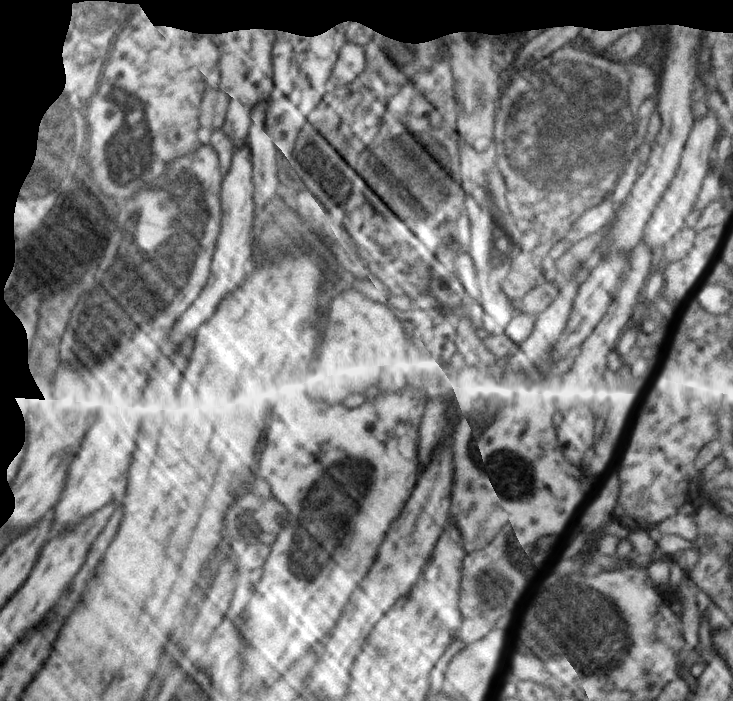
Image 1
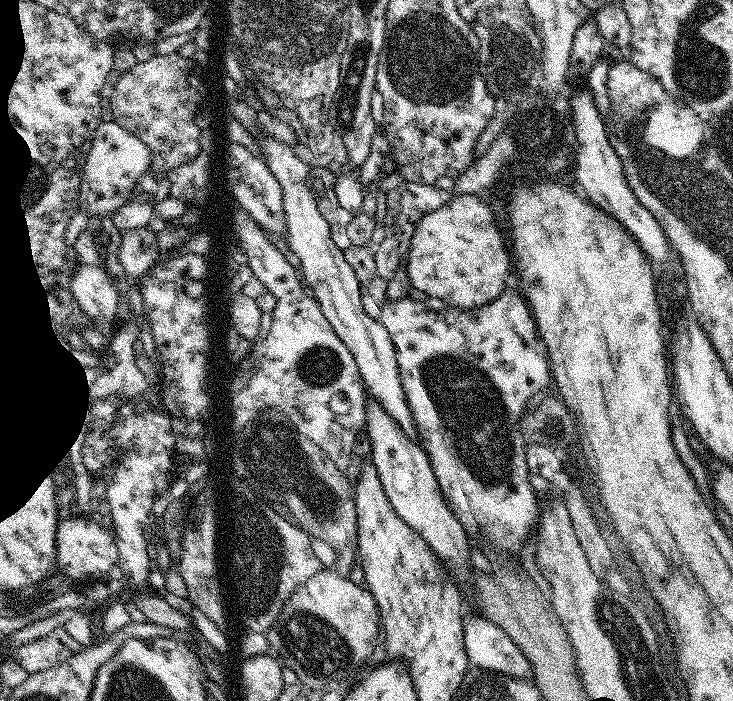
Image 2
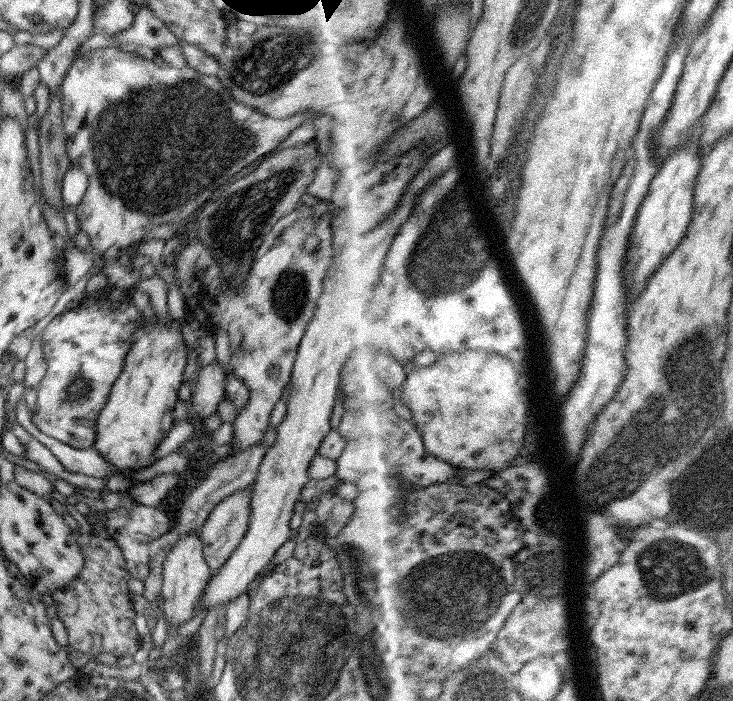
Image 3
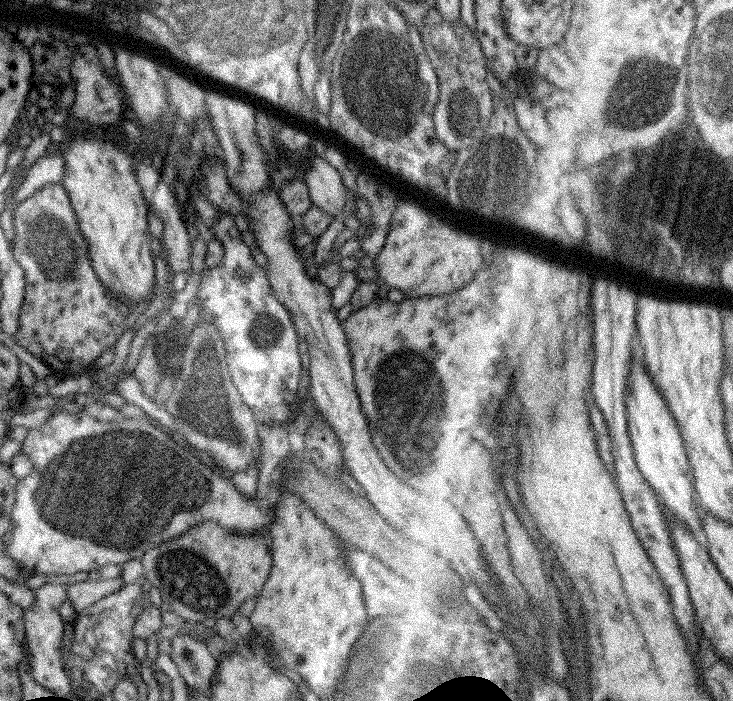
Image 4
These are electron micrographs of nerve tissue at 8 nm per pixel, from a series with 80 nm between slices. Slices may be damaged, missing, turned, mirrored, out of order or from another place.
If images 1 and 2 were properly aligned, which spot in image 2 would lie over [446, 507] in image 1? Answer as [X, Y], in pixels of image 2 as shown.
[365, 427]

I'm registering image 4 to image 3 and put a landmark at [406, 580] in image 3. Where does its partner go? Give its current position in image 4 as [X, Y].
[350, 101]

